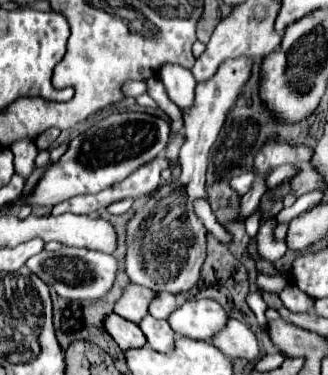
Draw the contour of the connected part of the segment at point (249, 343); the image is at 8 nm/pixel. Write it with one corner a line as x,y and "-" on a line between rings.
230,319
226,321
226,329
222,333
218,333
218,337
210,339
210,343
214,347
218,347
228,359
258,359
260,357
260,349
258,349
258,341
254,337
254,333
250,331
248,325

